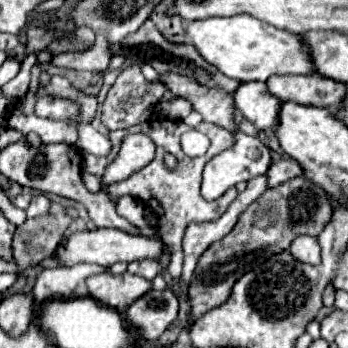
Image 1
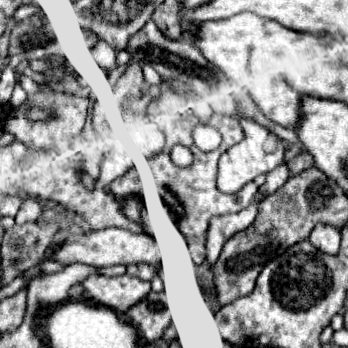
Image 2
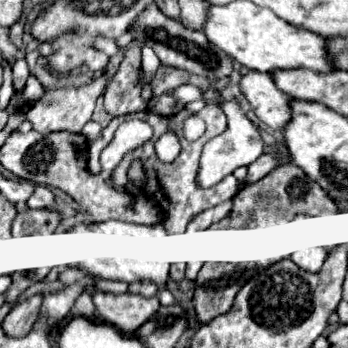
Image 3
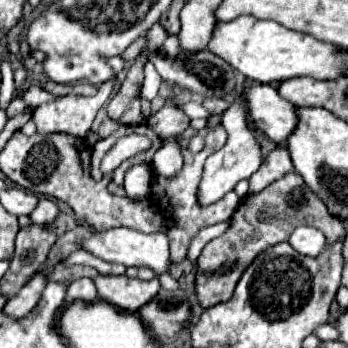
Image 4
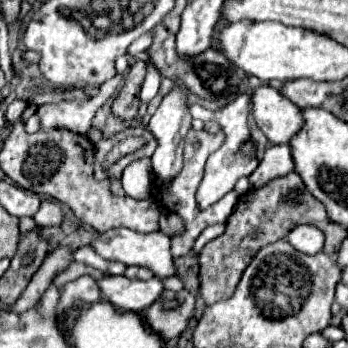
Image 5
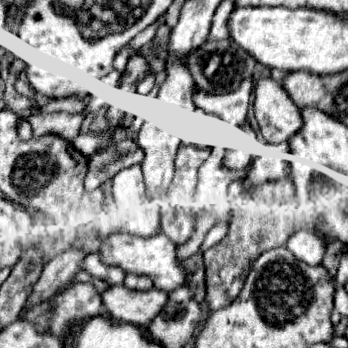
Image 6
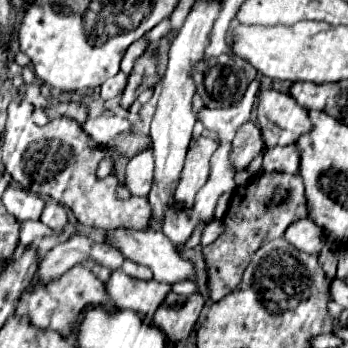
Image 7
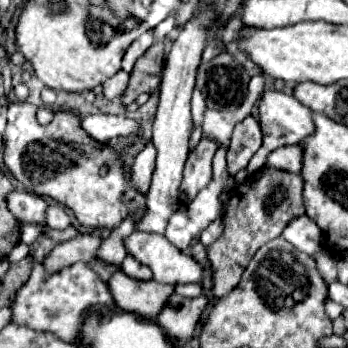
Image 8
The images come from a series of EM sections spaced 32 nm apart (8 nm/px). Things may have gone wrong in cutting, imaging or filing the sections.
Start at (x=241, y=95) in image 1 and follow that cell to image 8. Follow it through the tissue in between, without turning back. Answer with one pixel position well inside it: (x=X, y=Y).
(x=284, y=122)

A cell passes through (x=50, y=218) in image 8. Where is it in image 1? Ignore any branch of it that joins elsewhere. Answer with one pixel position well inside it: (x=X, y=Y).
(x=40, y=205)

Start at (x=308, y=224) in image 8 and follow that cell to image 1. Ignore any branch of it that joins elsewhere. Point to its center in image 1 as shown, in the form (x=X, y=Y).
(x=306, y=249)

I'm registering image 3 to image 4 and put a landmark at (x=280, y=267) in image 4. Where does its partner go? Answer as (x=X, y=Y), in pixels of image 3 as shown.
(x=281, y=280)

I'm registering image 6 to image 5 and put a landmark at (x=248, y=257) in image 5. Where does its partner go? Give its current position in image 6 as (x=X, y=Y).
(x=250, y=263)

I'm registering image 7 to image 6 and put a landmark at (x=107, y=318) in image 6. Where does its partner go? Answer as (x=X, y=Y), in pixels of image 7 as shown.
(x=108, y=305)

